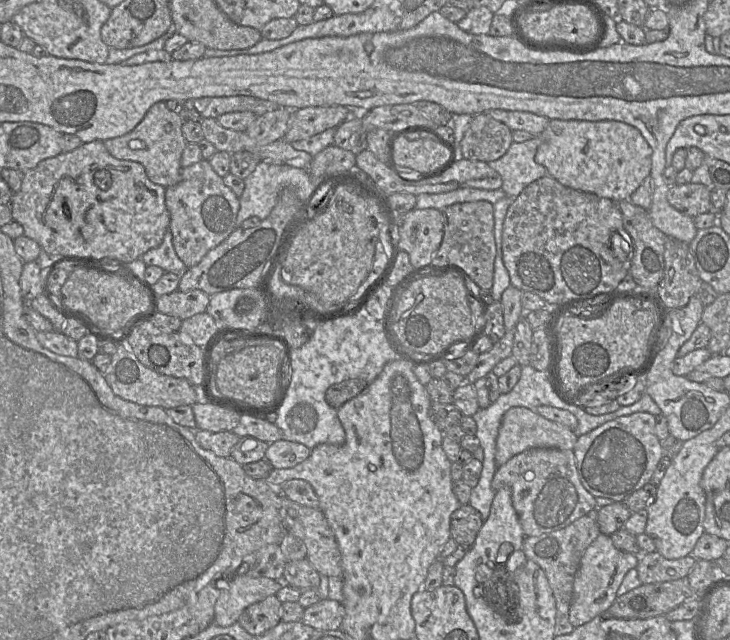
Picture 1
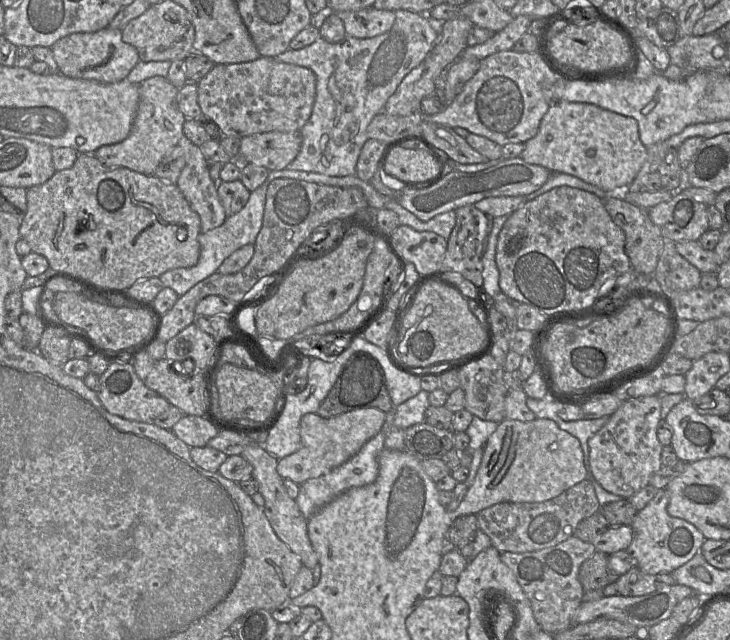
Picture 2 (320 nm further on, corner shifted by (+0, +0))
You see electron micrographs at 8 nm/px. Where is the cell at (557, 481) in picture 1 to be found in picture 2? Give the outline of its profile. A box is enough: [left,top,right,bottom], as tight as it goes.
[476,478,600,553]

